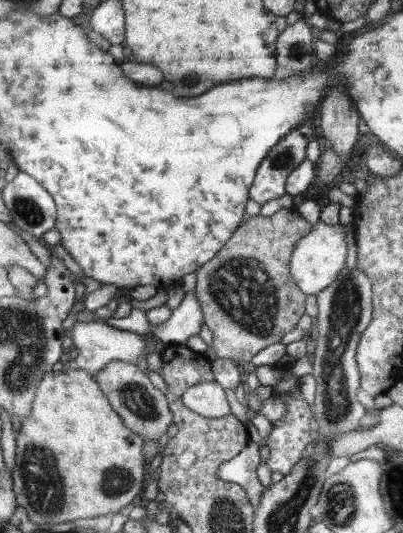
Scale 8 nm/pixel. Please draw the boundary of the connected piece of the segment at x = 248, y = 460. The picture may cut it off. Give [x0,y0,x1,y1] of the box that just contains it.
[217,440,264,508]

